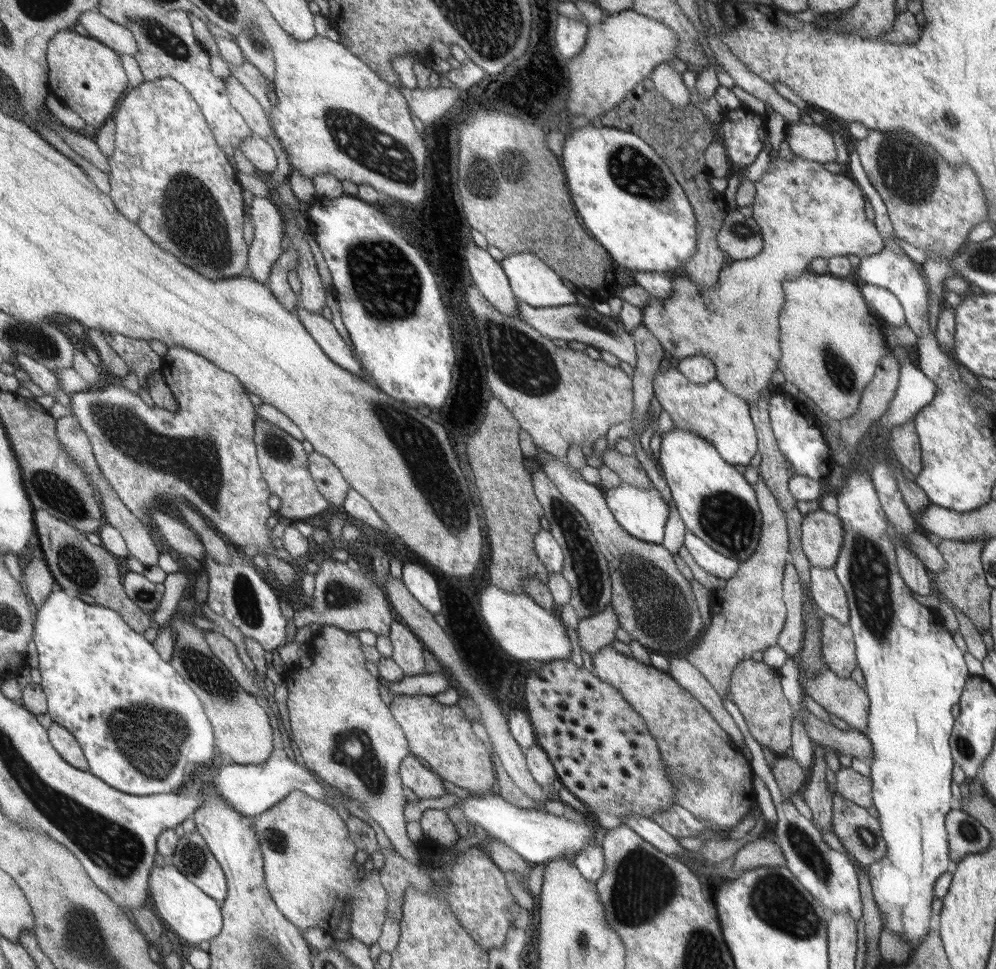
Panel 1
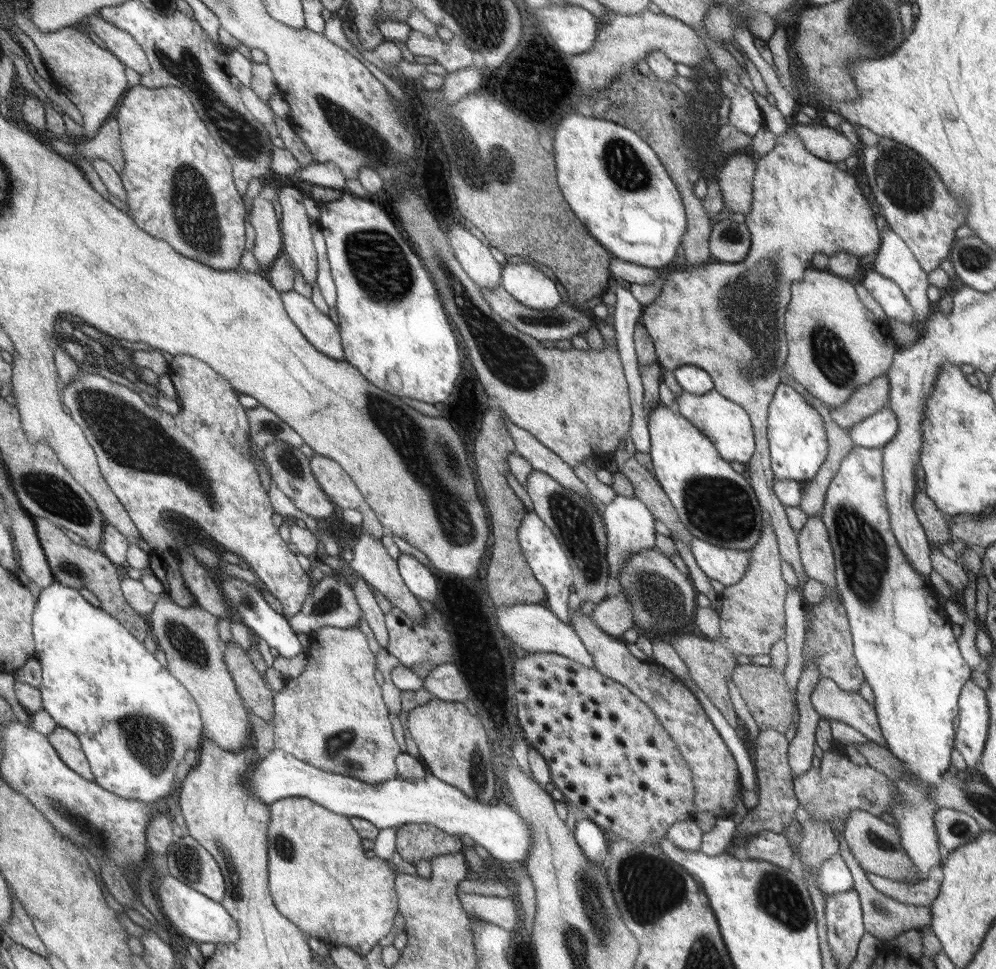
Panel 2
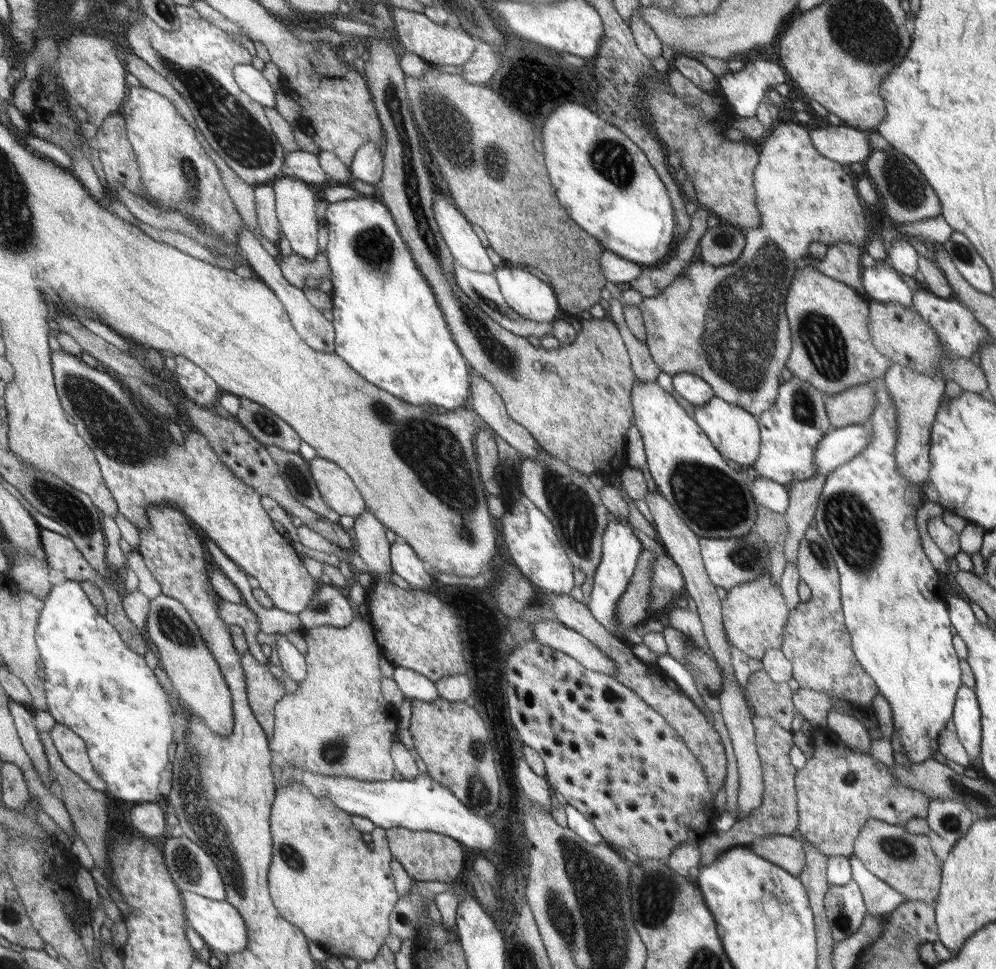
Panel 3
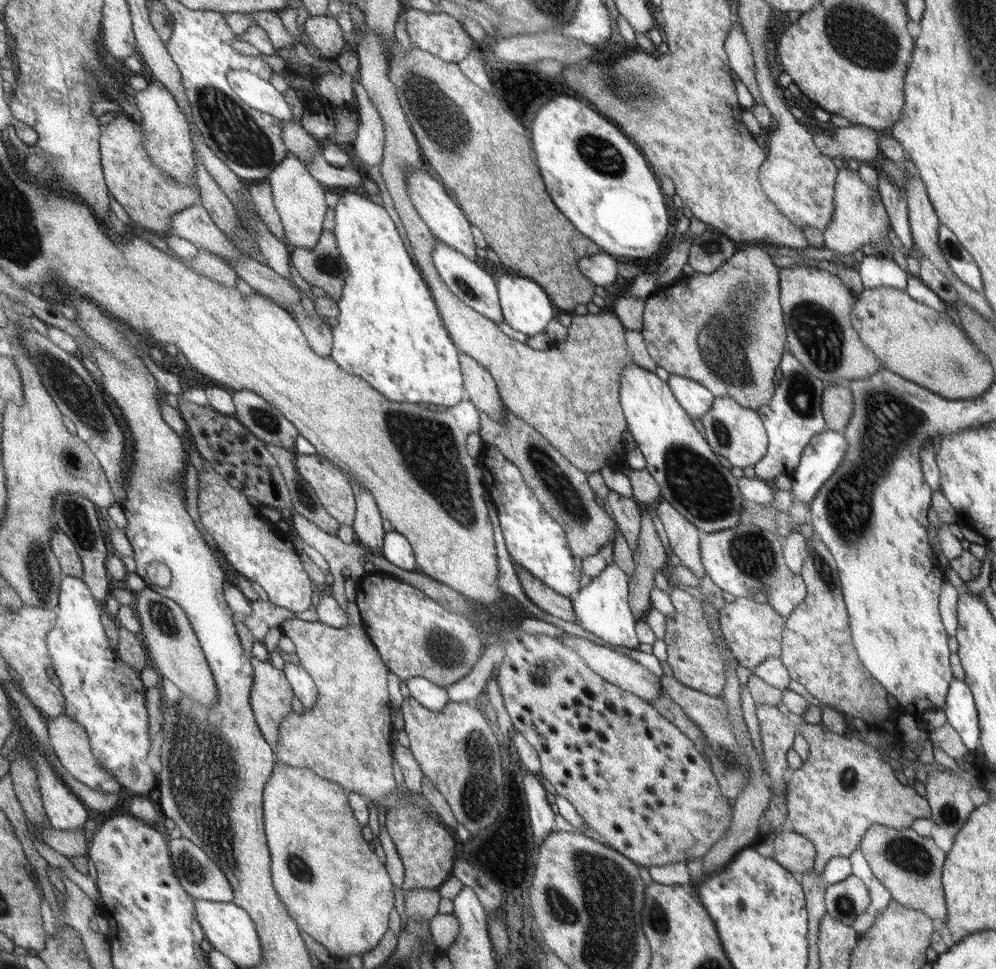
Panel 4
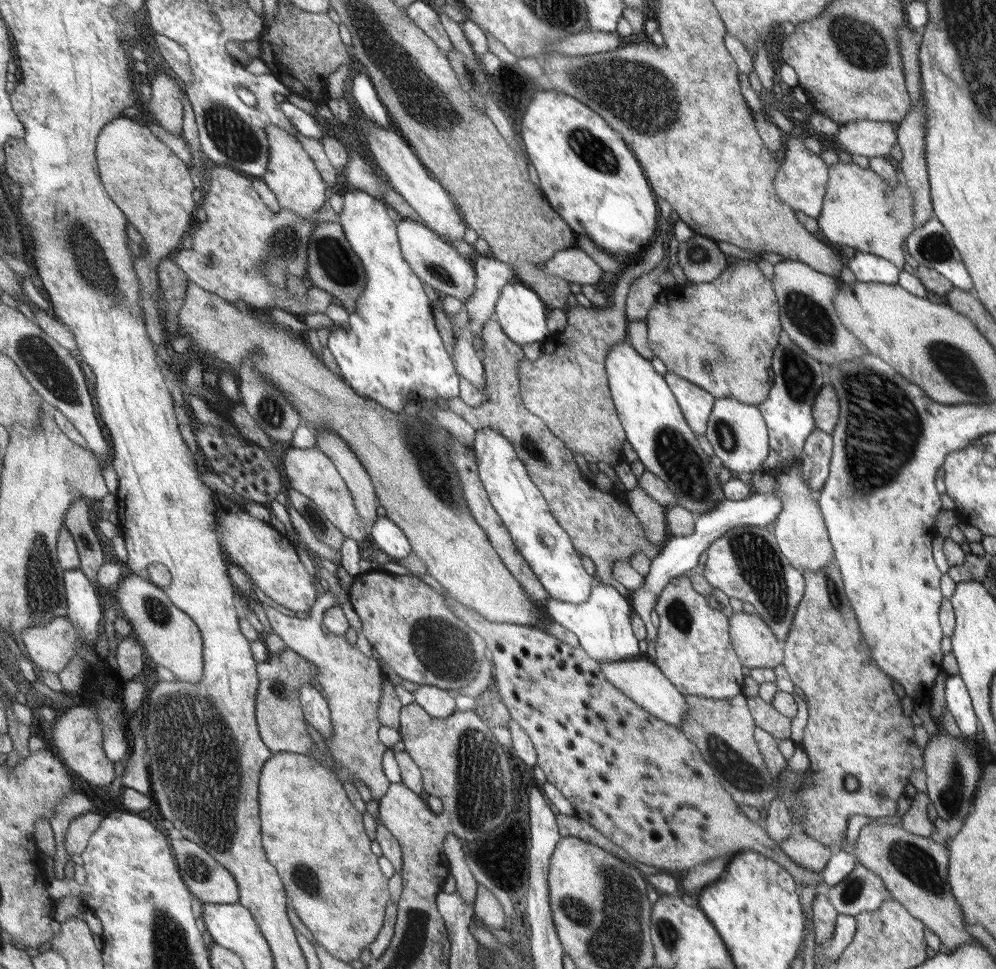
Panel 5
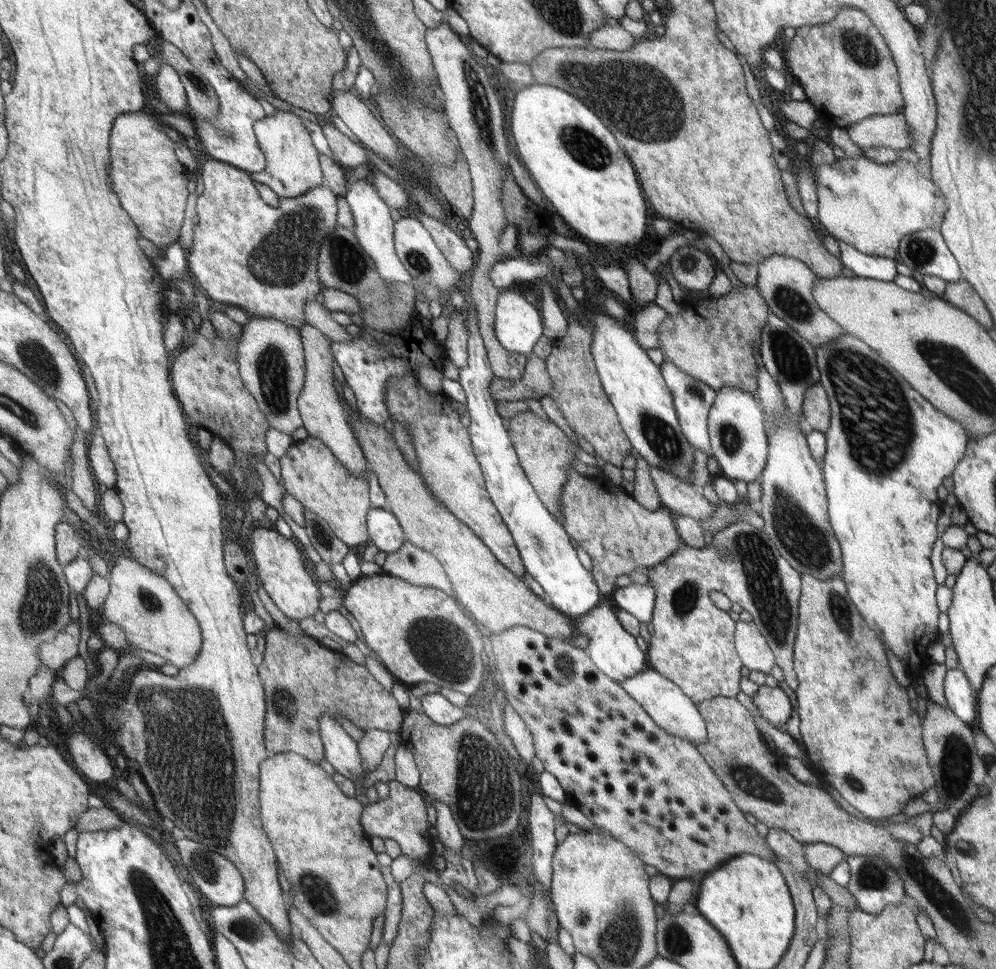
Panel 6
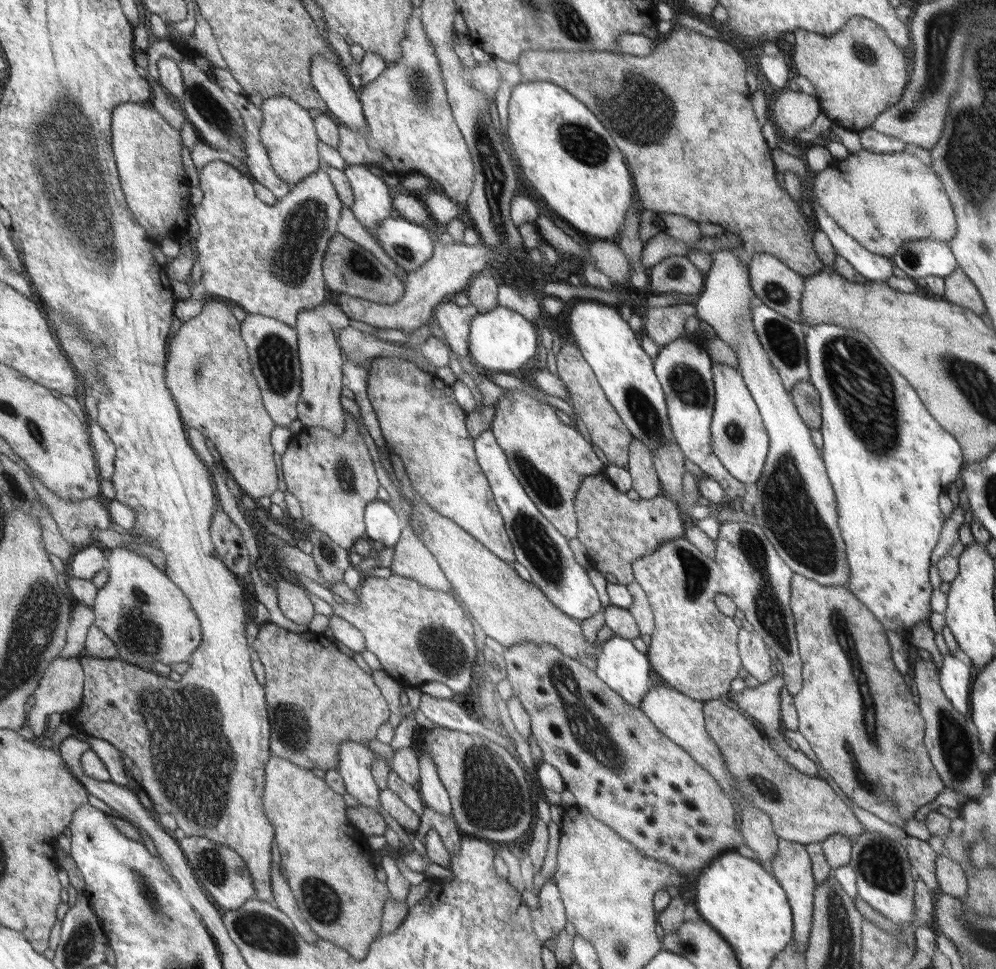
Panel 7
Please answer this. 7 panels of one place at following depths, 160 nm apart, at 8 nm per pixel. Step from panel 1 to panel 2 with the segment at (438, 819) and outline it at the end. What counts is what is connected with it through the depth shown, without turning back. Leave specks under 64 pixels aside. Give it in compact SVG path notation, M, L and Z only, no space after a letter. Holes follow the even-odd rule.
M407 824L397 828L394 851L403 862L415 866L419 860L453 854L461 850L459 836L451 836L429 824Z

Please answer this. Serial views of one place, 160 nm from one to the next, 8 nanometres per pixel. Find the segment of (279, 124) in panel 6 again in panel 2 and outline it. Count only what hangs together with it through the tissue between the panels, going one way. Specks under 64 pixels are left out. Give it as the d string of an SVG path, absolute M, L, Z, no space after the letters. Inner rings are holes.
M286 186L280 189L278 202L281 206L283 252L301 272L309 286L315 282L315 250L311 244L309 218L303 208L303 196L295 187Z

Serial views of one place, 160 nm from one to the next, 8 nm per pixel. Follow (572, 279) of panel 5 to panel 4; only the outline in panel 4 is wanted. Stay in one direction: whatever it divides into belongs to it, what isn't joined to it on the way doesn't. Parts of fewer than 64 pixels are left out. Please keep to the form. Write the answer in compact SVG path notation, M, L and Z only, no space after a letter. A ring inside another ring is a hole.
M605 253L582 256L578 260L578 268L581 269L582 275L593 282L593 285L607 287L613 284L617 271L615 265L617 258Z

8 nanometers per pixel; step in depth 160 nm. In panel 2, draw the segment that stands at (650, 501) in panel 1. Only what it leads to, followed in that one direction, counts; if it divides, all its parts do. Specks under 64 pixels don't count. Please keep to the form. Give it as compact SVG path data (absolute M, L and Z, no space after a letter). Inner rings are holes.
M616 496L609 504L601 505L602 521L606 525L606 561L608 577L618 580L619 569L632 552L654 548L653 513L635 496Z

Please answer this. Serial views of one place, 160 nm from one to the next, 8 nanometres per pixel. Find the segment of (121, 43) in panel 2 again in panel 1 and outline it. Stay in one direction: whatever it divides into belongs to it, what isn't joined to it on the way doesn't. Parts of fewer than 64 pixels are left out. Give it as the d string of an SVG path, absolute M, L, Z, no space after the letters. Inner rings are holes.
M97 10L84 12L80 18L80 24L91 36L115 49L118 53L135 56L136 42L126 26L109 20Z

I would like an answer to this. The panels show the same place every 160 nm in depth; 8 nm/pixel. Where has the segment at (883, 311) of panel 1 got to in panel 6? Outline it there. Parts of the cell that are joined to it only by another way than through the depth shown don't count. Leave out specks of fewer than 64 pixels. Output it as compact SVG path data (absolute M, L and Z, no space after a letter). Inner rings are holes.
M842 240L836 241L840 252L839 260L855 276L883 282L891 282L895 278L897 260L881 256L867 256L867 253L859 252L854 246L845 244Z

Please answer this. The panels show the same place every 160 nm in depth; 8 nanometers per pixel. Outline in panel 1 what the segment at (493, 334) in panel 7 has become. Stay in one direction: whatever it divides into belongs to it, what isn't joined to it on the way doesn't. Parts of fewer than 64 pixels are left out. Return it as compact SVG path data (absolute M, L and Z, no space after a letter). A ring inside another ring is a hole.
M527 252L521 256L515 254L502 258L500 264L510 282L511 293L524 304L532 308L556 308L576 303L575 294L567 288L567 284L548 265L543 264L538 256Z

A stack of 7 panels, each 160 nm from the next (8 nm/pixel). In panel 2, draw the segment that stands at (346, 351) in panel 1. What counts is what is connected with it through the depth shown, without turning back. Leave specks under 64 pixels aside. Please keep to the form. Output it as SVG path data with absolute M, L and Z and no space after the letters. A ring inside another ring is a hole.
M293 289L281 292L279 296L287 317L303 338L327 358L345 362L333 316L321 314L309 299L293 292Z

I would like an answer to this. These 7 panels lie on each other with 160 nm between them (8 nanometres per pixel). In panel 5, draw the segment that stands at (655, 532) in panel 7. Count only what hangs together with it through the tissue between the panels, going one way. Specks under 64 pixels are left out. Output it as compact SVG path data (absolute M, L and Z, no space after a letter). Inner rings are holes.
M495 317L483 324L481 339L484 345L480 358L485 370L485 402L471 408L459 396L454 396L446 400L447 408L459 415L476 432L483 428L494 429L513 445L530 479L546 499L557 524L567 533L574 548L595 565L595 576L599 578L600 584L610 584L611 588L617 589L623 596L629 596L630 590L611 576L611 567L615 562L628 562L636 552L649 559L655 558L661 548L646 539L642 524L634 512L629 510L625 500L620 500L624 505L619 506L617 498L603 494L581 478L571 451L562 443L561 438L555 437L546 428L545 422L525 407L521 397L518 365L526 355L522 353L521 347L507 338Z

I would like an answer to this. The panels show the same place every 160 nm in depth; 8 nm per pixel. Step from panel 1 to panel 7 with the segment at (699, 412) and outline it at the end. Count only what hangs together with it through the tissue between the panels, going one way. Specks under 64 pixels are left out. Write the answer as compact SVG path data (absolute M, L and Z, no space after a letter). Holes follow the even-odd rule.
M712 363L714 374L715 406L710 423L711 446L714 455L721 461L731 476L739 482L757 482L766 464L766 454L770 448L766 428L762 424L761 414L746 387L742 375L727 364Z

